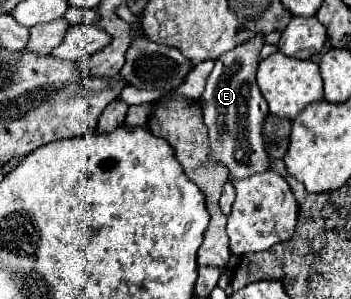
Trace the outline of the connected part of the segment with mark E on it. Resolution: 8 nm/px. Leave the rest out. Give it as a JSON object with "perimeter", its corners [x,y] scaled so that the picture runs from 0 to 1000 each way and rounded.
{"perimeter":[[[749,110],[692,137],[670,164],[635,177],[613,204],[613,224],[590,264],[584,304],[561,338],[578,378],[578,405],[590,418],[590,492],[613,538],[647,559],[652,599],[715,592],[732,579],[766,572],[766,512],[755,512],[749,485],[749,405],[766,378],[761,338],[738,304],[732,284],[732,224],[738,224],[738,177],[749,157]]]}

